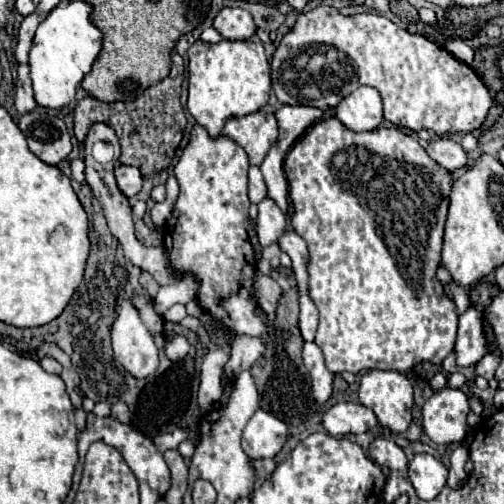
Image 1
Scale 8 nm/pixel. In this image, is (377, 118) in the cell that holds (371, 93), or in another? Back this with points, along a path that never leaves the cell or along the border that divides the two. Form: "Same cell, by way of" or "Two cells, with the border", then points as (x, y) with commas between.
Same cell, by way of (373, 106)

